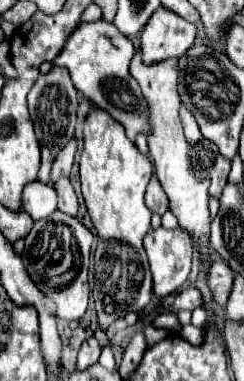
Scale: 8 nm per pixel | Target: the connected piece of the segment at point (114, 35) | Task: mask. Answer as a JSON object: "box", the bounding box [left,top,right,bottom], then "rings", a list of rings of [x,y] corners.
{"box":[52,20,148,142],"rings":[[[98,20],[90,24],[82,22],[82,26],[74,30],[74,34],[68,38],[68,44],[52,64],[68,68],[74,86],[90,102],[104,108],[114,120],[118,120],[124,126],[126,136],[132,142],[136,142],[138,134],[148,136],[148,106],[144,106],[140,88],[136,86],[134,78],[128,72],[132,52],[134,52],[132,42],[126,36],[122,36],[114,24],[106,20]]]}

